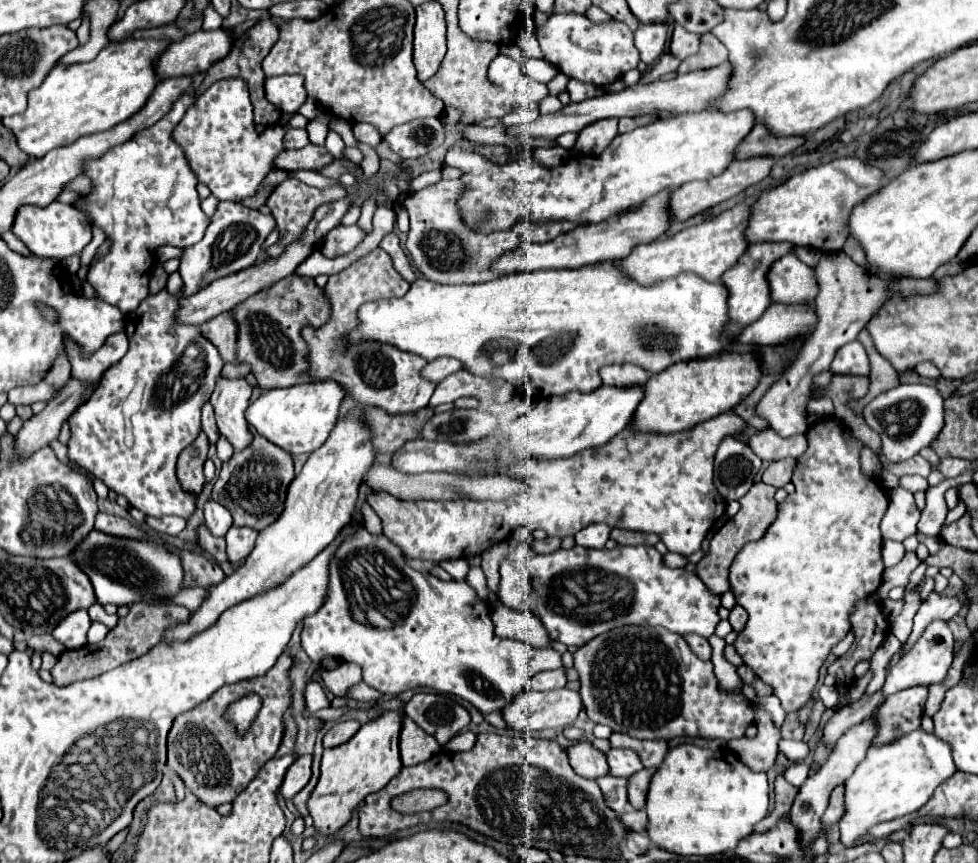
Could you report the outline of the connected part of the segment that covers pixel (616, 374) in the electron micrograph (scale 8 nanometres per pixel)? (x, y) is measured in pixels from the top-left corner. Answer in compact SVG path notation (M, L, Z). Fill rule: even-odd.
M632 364L604 366L600 370L600 376L602 376L606 386L620 386L620 388L626 388L626 386L644 386L646 380L648 380L648 372L638 368L638 366L632 366Z

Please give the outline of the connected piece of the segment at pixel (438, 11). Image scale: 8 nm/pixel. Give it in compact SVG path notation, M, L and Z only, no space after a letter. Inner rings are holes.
M426 2L416 8L416 28L414 28L414 64L418 72L418 80L426 82L432 78L442 66L442 58L446 56L446 18L440 2Z

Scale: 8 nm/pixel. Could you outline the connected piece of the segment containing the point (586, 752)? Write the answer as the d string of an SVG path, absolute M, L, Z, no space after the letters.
M576 742L574 746L570 746L568 750L570 756L570 766L576 770L576 774L596 780L600 776L606 776L610 772L608 762L606 762L606 754L596 750L590 742Z

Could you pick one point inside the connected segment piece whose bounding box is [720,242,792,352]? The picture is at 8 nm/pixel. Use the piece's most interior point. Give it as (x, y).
(749, 296)

